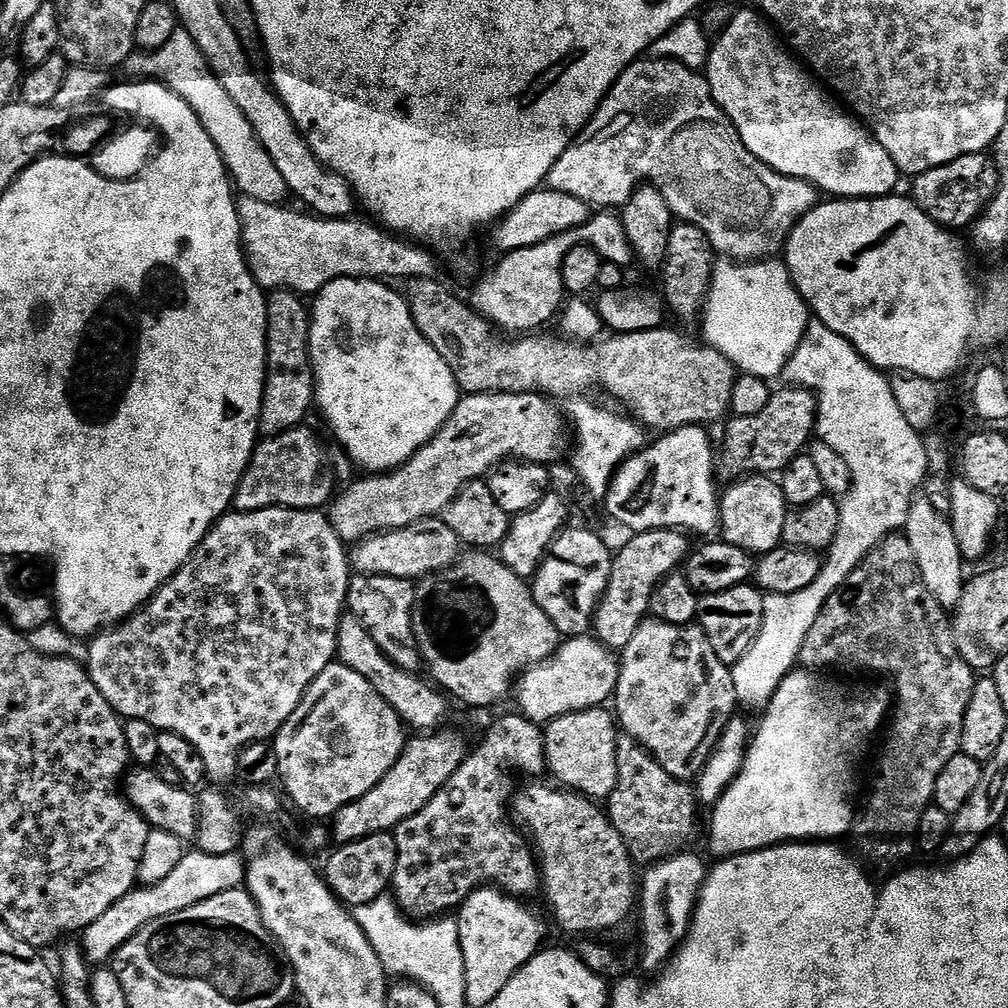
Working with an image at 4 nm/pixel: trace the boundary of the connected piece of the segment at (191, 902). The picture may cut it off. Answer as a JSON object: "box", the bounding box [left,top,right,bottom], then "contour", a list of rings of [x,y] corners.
{"box":[82,850,246,966],"contour":[[[199,850],[185,851],[182,862],[174,866],[174,871],[168,878],[162,878],[157,884],[137,886],[126,893],[102,918],[90,922],[90,926],[83,929],[82,947],[85,956],[93,965],[100,966],[111,961],[116,952],[142,926],[154,922],[171,912],[186,910],[214,894],[222,894],[231,888],[239,888],[246,880],[245,857],[236,852],[226,854],[208,854]]]}

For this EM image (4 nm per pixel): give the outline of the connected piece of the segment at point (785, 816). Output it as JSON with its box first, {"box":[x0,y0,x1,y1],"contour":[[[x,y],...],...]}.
{"box":[708,670,894,858],"contour":[[[793,670],[778,686],[767,708],[763,709],[761,716],[764,717],[760,725],[755,725],[754,735],[744,754],[742,770],[719,802],[710,808],[712,837],[708,840],[708,848],[716,858],[757,852],[781,842],[840,838],[836,836],[844,836],[854,828],[857,816],[852,795],[856,792],[856,775],[860,772],[860,763],[868,756],[872,739],[881,735],[889,719],[894,696],[887,687],[843,684],[840,680],[827,680],[824,676],[827,675],[816,670]]]}

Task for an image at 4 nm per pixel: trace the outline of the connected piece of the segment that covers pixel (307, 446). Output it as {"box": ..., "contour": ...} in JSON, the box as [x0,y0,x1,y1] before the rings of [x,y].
{"box":[234,426,338,512],"contour":[[[308,426],[291,428],[276,436],[261,439],[252,452],[248,469],[238,482],[234,501],[237,512],[263,508],[323,509],[337,491],[338,477],[334,460],[328,457],[324,444]]]}

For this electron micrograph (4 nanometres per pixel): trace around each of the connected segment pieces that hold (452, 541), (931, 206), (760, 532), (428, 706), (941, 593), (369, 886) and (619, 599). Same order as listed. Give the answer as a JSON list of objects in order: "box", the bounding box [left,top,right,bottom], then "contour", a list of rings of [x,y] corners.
[{"box":[350,516,462,582],"contour":[[[431,516],[410,522],[408,526],[375,532],[351,545],[350,568],[353,573],[362,576],[394,576],[416,582],[422,576],[450,567],[461,555],[462,545],[458,534],[446,526],[444,519]]]},{"box":[910,152,999,230],"contour":[[[975,152],[962,158],[954,158],[954,162],[943,164],[934,170],[926,170],[915,177],[911,181],[910,196],[935,224],[949,230],[967,229],[992,201],[999,181],[996,162],[991,155],[988,152]]]},{"box":[720,474,790,554],"contour":[[[749,474],[737,479],[720,498],[720,526],[723,543],[733,544],[753,554],[763,554],[781,547],[790,506],[780,489],[779,479],[768,474]]]},{"box":[336,614,449,730],"contour":[[[345,614],[340,620],[338,634],[336,635],[336,654],[339,663],[350,666],[352,670],[358,670],[362,678],[386,698],[388,705],[396,711],[405,725],[412,730],[436,730],[441,727],[444,715],[448,712],[449,697],[443,691],[437,690],[427,679],[426,681],[416,672],[402,670],[382,652],[378,642],[370,638],[366,626],[357,616]]]},{"box":[906,498,966,610],"contour":[[[917,498],[912,501],[908,511],[906,535],[910,547],[914,550],[920,576],[930,594],[938,598],[938,602],[945,610],[956,609],[964,593],[966,561],[958,550],[958,538],[954,538],[951,519],[945,513],[936,510],[927,499]]]},{"box":[322,832,398,905],"contour":[[[392,832],[370,834],[361,840],[341,844],[335,850],[337,852],[329,858],[328,865],[322,868],[322,875],[332,893],[345,905],[372,902],[392,888],[392,875],[398,862],[398,846]]]},{"box":[592,528,690,650],"contour":[[[655,528],[649,532],[637,531],[633,536],[636,537],[626,541],[620,552],[618,548],[613,555],[610,582],[596,608],[596,617],[592,619],[596,639],[613,650],[622,650],[628,645],[630,638],[634,638],[634,630],[638,630],[638,626],[649,615],[654,590],[690,556],[689,537],[683,531]]]}]

